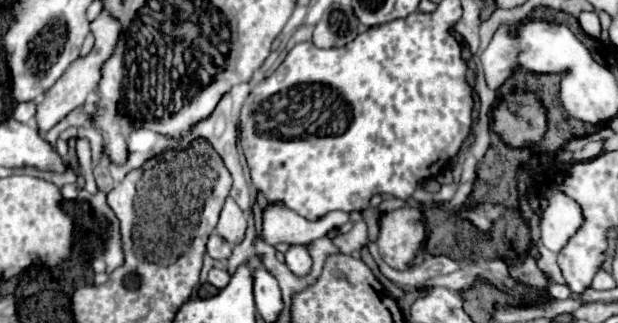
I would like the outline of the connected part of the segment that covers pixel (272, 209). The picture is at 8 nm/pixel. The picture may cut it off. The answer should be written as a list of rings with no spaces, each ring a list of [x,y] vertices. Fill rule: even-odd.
[[[268,203],[262,211],[262,239],[268,245],[278,243],[310,243],[324,237],[330,229],[338,229],[348,221],[348,213],[330,211],[324,219],[308,221],[284,203]]]

